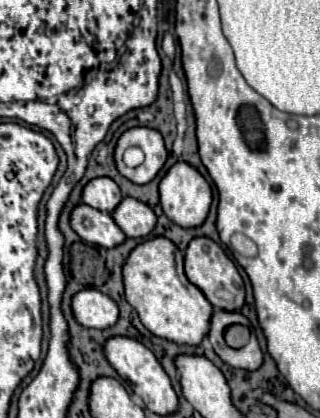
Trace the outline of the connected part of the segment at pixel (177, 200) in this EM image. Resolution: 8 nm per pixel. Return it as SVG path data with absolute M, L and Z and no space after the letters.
M184 161L174 163L168 169L168 173L162 177L158 191L160 191L160 205L170 221L174 221L176 225L186 227L186 229L202 225L202 221L208 215L210 203L212 203L212 189L210 189L208 181L198 173L196 167L184 163Z

